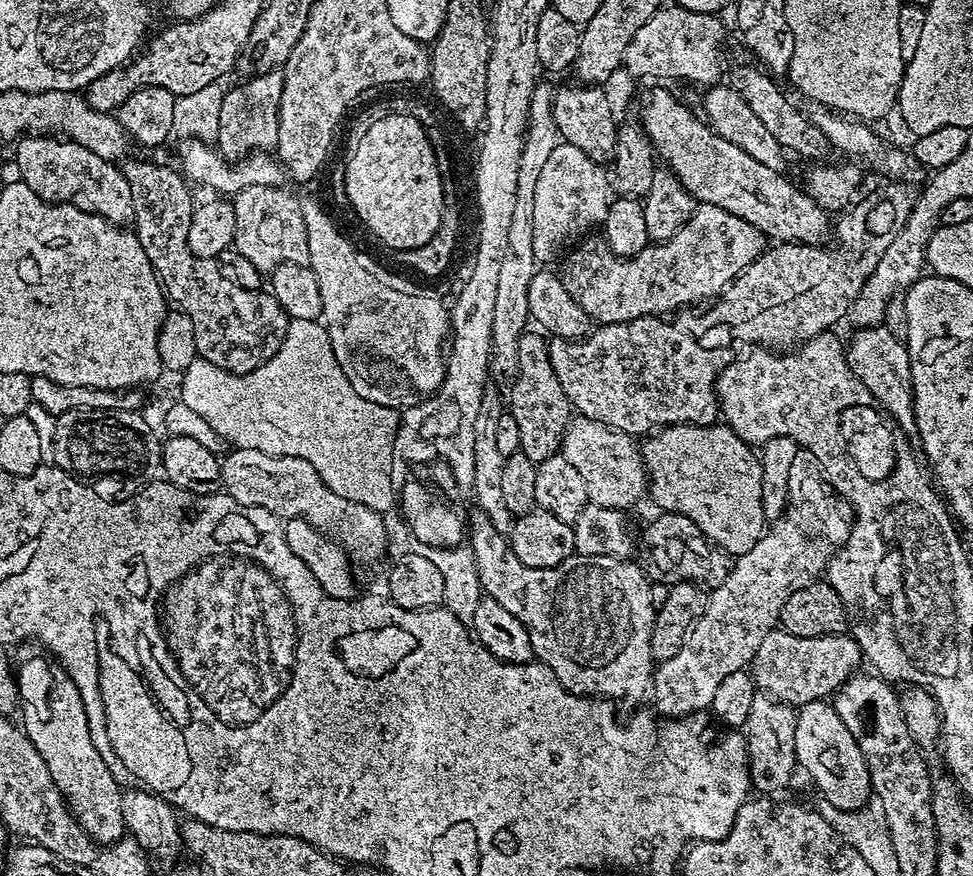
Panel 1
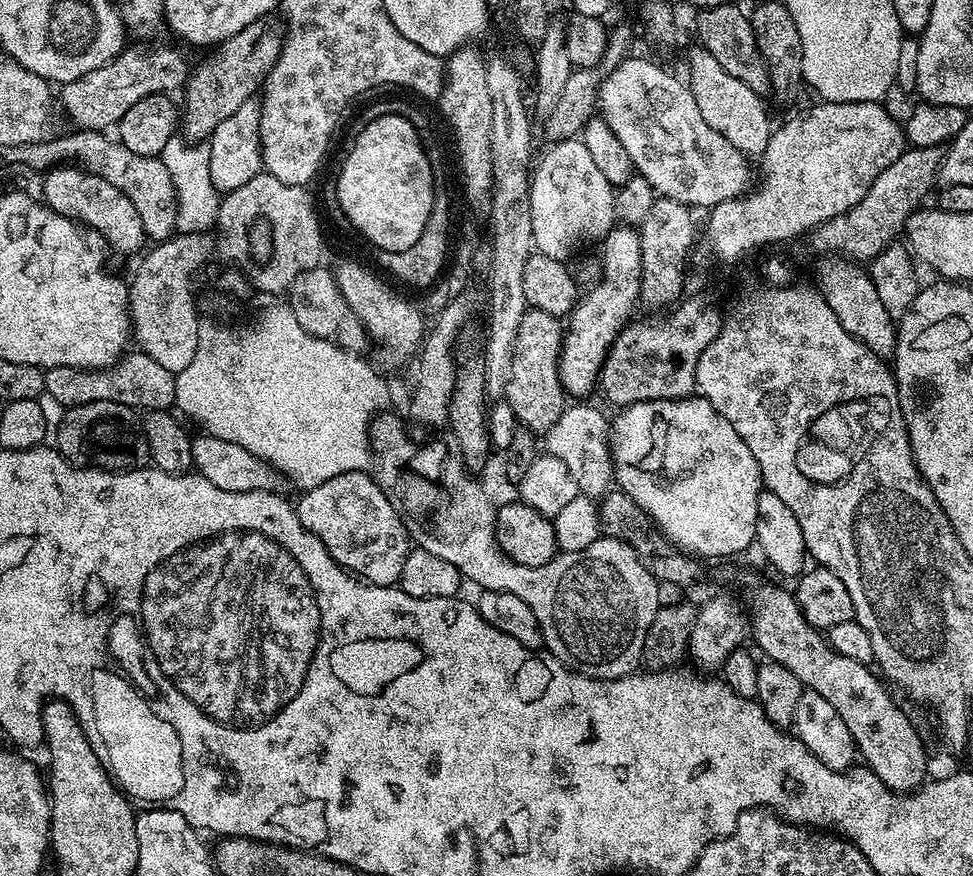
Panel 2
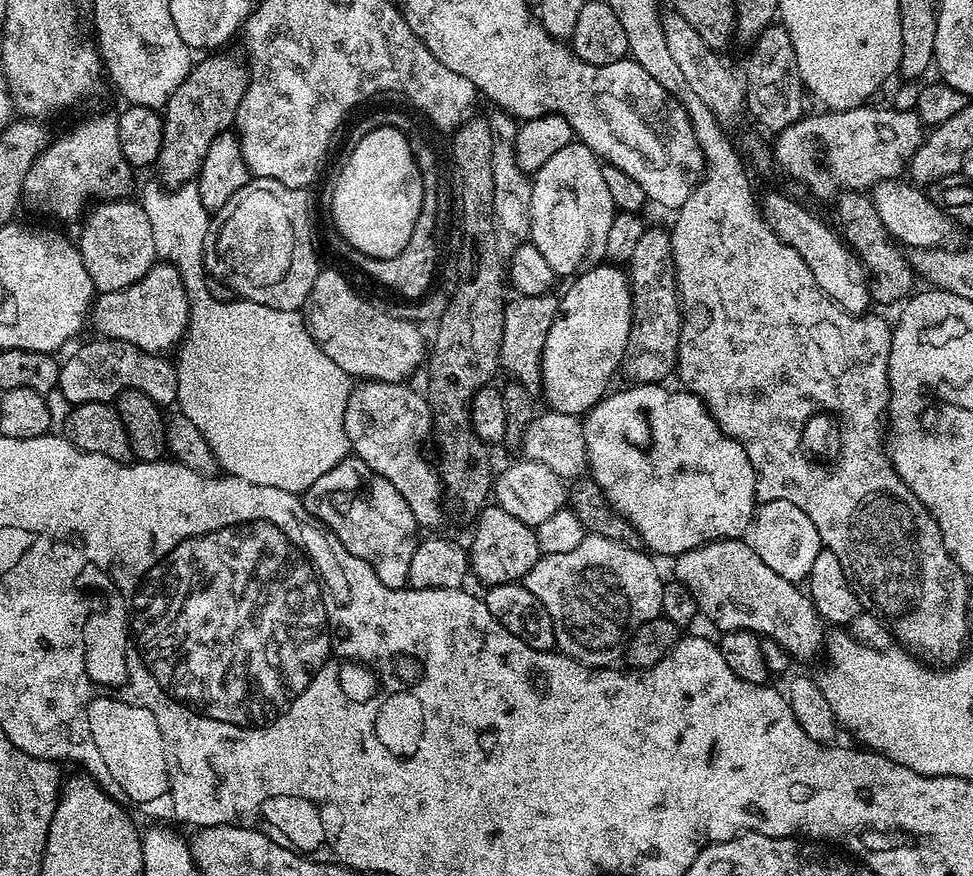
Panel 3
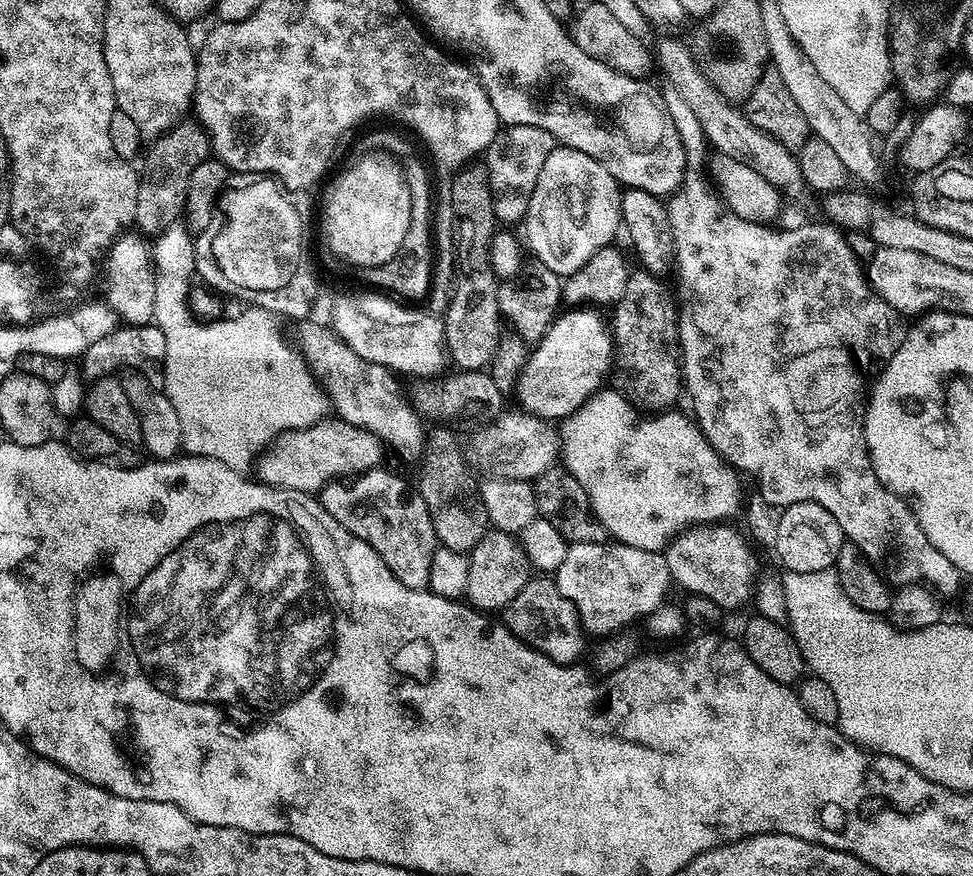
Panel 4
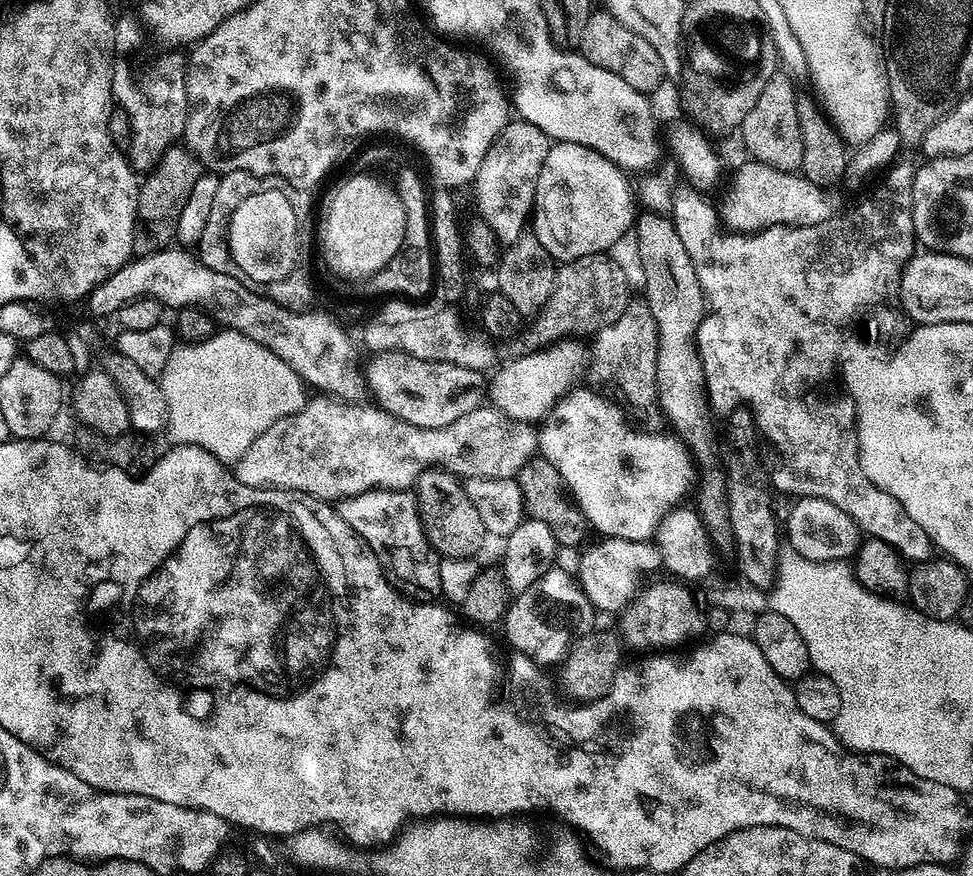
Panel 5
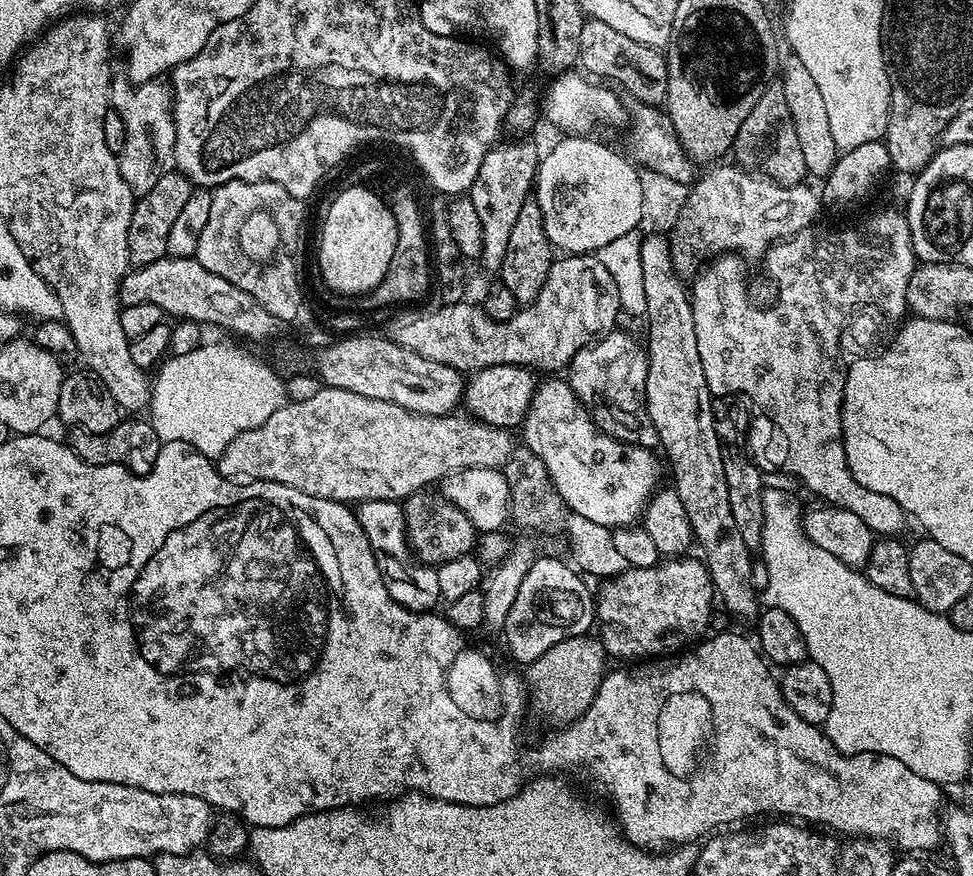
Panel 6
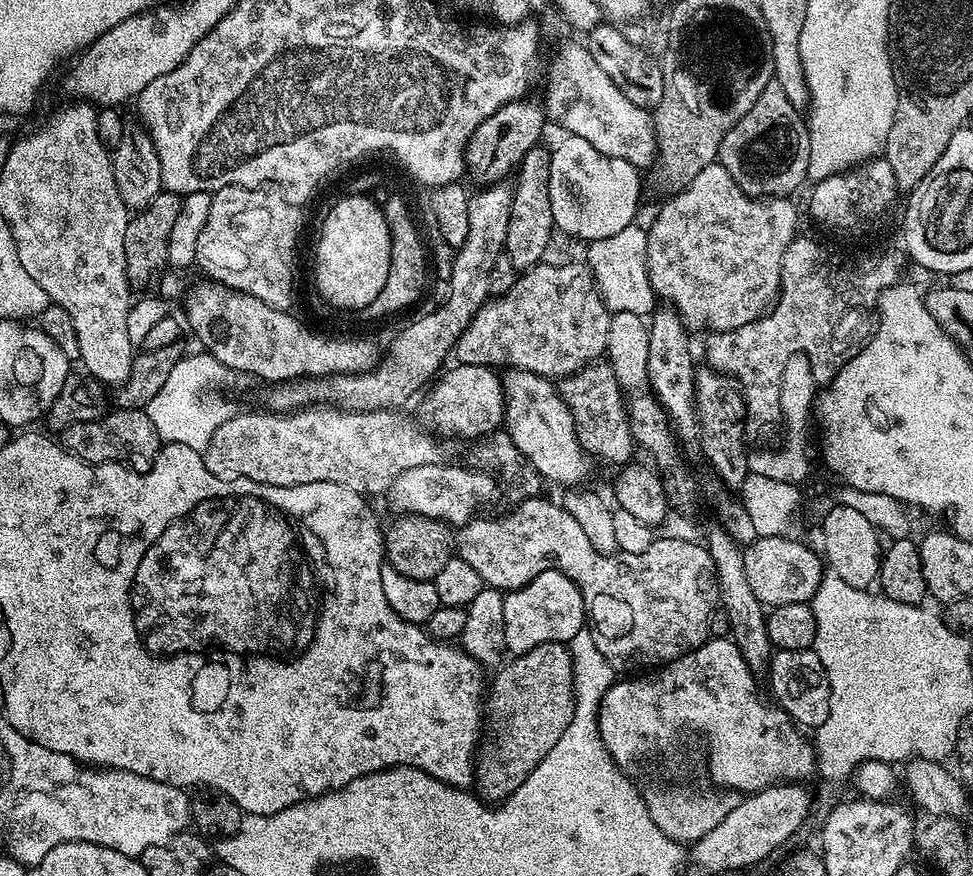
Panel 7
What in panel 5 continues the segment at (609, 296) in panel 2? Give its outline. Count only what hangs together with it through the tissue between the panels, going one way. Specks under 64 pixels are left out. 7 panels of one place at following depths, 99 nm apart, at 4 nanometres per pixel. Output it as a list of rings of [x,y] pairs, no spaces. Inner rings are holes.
[[[561,338],[504,365],[490,380],[490,400],[494,407],[515,420],[543,421],[548,411],[585,379],[590,348],[576,340],[579,339]]]

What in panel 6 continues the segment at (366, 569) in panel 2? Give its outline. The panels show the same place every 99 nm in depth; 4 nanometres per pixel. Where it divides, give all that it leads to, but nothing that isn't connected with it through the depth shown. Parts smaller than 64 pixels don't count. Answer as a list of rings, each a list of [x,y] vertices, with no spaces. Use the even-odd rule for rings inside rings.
[[[365,500],[355,509],[355,514],[374,550],[374,558],[390,598],[411,612],[432,612],[435,604],[441,603],[438,574],[433,565],[421,564],[408,546],[403,503],[394,500]]]

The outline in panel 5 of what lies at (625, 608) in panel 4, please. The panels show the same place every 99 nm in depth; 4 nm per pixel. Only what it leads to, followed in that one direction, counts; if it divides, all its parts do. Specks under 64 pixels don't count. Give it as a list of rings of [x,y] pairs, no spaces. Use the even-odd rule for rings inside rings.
[[[604,538],[593,548],[585,547],[579,553],[580,556],[580,578],[579,587],[584,592],[587,603],[604,612],[619,614],[628,607],[636,593],[640,591],[645,583],[644,576],[651,572],[660,572],[660,552],[655,543],[647,540],[613,540]]]

